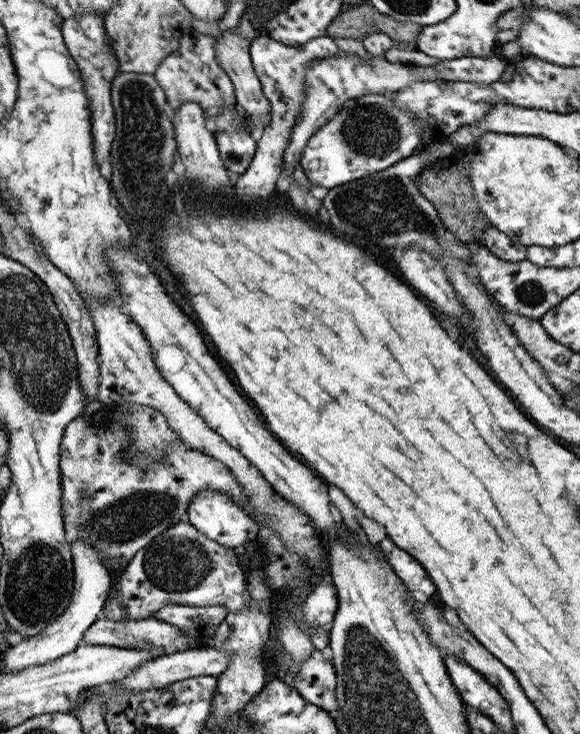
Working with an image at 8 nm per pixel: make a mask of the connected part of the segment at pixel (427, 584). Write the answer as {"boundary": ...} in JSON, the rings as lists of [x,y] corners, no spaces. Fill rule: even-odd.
{"boundary":[[[388,536],[378,542],[377,546],[379,546],[379,550],[390,563],[394,572],[402,579],[407,590],[414,593],[422,592],[426,596],[436,598],[436,585],[432,582],[424,567],[419,562],[416,562],[416,559],[411,554],[398,548],[396,543],[392,542],[392,539]]]}

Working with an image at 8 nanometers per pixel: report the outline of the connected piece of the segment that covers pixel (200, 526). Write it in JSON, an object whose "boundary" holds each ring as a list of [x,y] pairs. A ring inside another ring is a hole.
{"boundary":[[[199,490],[187,508],[188,521],[201,533],[225,547],[233,548],[258,537],[259,524],[228,493],[219,490]]]}

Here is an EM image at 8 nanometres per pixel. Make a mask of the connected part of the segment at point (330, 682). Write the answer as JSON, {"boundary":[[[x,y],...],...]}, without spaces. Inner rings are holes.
{"boundary":[[[314,648],[310,658],[298,665],[294,687],[306,701],[334,715],[337,709],[336,674],[328,651]]]}

